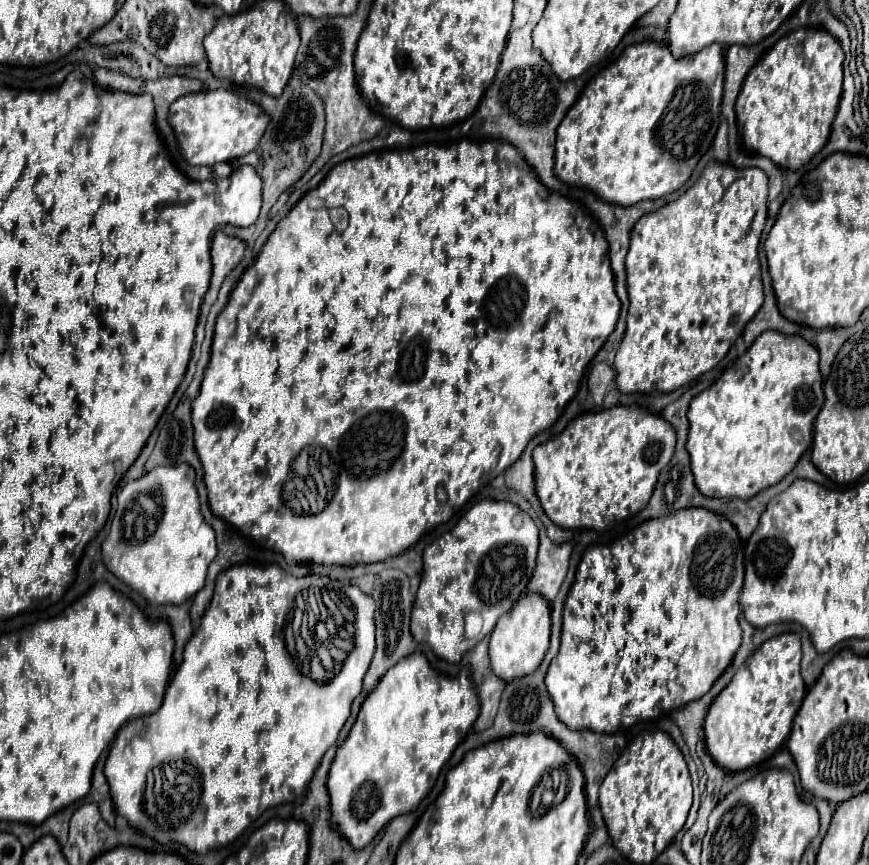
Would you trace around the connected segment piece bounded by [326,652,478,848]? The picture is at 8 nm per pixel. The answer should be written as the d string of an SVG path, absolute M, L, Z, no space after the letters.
M414 652L414 656L400 660L394 668L390 668L390 672L386 672L386 676L382 676L378 688L374 688L374 692L370 692L370 696L362 702L358 718L344 744L338 746L326 784L332 820L354 848L370 844L376 832L394 816L416 810L420 800L434 786L440 768L452 756L454 748L466 738L476 718L478 694L474 692L474 684L470 684L470 672L466 672L466 668L462 668L456 678L448 678L430 668L422 652Z

